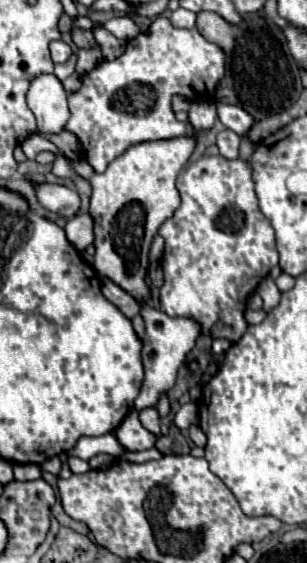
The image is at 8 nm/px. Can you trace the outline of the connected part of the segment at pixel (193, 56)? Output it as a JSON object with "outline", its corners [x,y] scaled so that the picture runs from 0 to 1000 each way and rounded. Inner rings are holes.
{"outline":[[[508,30],[476,59],[450,59],[436,69],[410,76],[410,91],[365,105],[319,112],[293,130],[267,137],[267,155],[248,165],[221,169],[228,187],[228,215],[215,229],[235,233],[261,254],[274,275],[287,275],[287,290],[306,304],[345,304],[352,290],[371,286],[391,272],[404,272],[423,258],[463,250],[508,250],[508,247],[554,247],[625,236],[612,218],[586,218],[567,208],[554,179],[567,169],[599,169],[619,179],[645,176],[691,176],[704,158],[704,140],[717,144],[736,130],[736,94],[704,80],[684,76],[658,59],[632,52],[580,52],[560,44],[547,30]]]}

